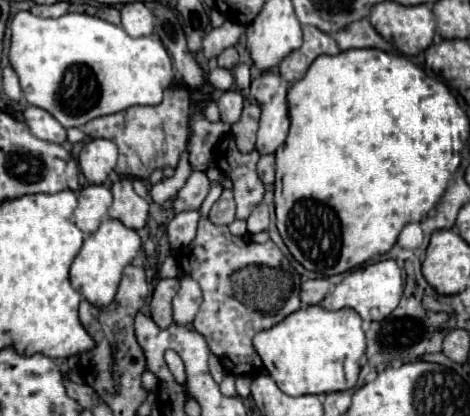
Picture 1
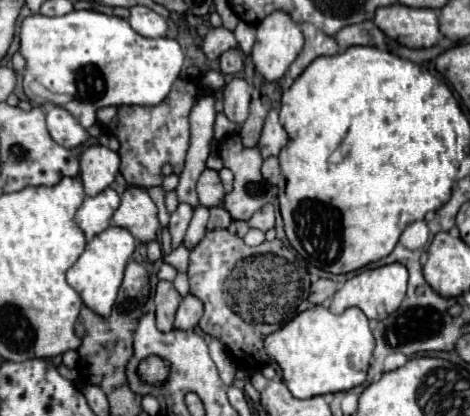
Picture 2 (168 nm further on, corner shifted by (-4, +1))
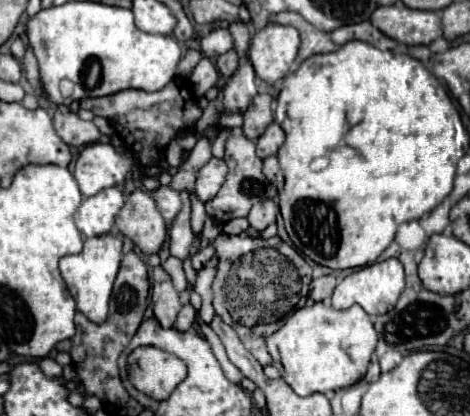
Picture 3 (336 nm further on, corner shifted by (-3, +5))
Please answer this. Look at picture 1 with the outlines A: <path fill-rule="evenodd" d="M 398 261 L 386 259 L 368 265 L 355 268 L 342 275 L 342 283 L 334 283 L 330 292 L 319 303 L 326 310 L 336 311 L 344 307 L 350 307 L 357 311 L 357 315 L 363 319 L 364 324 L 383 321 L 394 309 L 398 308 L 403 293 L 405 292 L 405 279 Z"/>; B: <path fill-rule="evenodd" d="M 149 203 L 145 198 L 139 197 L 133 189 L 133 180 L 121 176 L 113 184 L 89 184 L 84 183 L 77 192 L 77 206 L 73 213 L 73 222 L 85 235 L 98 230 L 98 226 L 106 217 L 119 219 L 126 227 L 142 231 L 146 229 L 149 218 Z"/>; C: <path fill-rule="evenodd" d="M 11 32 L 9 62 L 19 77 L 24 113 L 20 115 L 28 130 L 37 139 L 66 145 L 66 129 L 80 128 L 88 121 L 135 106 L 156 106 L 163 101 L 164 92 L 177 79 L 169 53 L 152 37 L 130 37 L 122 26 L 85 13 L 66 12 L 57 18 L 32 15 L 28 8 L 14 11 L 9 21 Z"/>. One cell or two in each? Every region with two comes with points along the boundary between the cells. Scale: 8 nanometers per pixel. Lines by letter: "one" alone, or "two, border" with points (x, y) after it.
A: one
B: two, border (110, 185), (112, 201), (107, 209), (107, 216)
C: two, border (26, 105), (35, 105), (43, 108), (65, 129)

